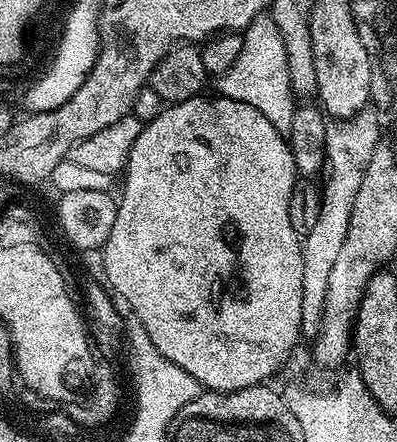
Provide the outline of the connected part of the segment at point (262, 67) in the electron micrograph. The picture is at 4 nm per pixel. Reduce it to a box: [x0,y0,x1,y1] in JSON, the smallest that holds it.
[219,28,297,132]

